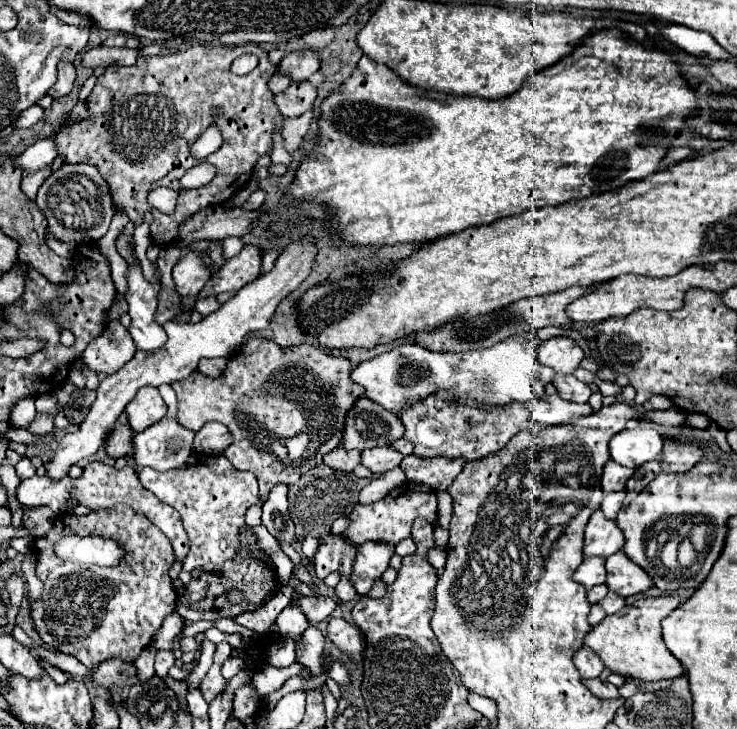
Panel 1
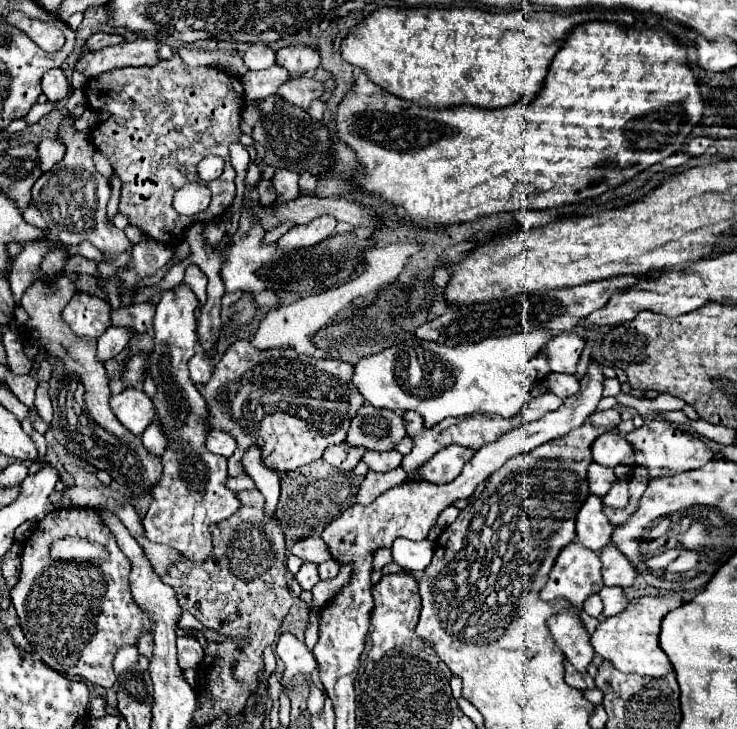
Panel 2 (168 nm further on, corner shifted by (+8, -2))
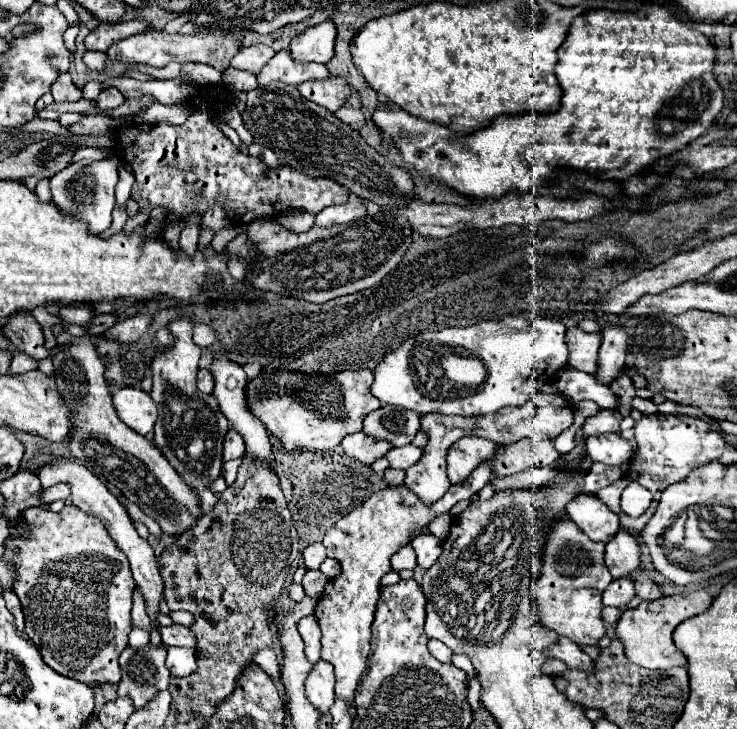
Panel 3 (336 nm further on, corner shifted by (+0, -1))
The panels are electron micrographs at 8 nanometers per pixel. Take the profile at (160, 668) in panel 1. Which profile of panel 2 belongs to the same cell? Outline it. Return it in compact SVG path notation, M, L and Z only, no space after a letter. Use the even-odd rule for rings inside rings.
M142 629L140 637L138 637L138 643L136 643L136 647L138 647L138 651L140 651L142 655L146 655L146 657L150 659L150 657L152 657L152 631L148 631L148 629Z

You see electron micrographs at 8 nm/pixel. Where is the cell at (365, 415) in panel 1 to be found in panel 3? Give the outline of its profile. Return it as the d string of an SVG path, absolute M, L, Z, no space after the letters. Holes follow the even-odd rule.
M382 406L364 418L362 432L386 440L392 446L406 446L420 430L420 414L410 410L398 410L394 406Z

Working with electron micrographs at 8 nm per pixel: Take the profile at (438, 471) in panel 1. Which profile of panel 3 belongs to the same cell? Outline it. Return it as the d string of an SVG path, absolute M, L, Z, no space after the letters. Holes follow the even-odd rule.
M462 438L450 446L448 452L448 478L452 484L462 484L470 472L482 462L492 458L496 444L484 438Z

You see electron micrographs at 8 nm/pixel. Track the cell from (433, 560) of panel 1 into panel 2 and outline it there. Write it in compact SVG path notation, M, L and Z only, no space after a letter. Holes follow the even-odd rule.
M396 539L392 545L394 563L404 567L406 571L424 571L434 555L434 543L430 539L424 541L410 541L410 539Z

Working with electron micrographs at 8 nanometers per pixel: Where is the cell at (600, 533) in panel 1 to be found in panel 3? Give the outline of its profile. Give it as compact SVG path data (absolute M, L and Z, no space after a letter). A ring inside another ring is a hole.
M582 492L568 506L566 512L570 520L594 542L608 542L620 530L620 518L616 512L610 512L606 504L596 494Z

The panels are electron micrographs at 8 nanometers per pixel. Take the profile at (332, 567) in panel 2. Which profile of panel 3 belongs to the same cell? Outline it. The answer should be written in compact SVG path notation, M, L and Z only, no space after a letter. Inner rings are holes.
M326 558L326 560L322 562L320 570L332 580L332 578L336 578L336 576L340 574L340 564L338 564L338 560L334 560L334 558Z

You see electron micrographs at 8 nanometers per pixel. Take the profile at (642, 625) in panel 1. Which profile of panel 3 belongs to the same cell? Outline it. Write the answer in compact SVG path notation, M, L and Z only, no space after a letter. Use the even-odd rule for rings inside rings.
M704 590L662 596L652 602L642 602L638 608L634 608L634 610L628 608L622 612L622 616L616 624L616 638L624 644L626 658L632 664L652 668L652 670L670 670L676 666L686 666L684 654L678 652L672 642L672 632L680 622L688 620L690 616L702 614L710 604L712 604L712 596Z

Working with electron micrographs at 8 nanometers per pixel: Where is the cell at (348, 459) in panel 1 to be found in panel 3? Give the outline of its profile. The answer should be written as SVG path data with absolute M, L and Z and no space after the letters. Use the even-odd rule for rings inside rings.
M356 432L356 434L350 434L346 436L342 442L340 442L342 450L356 458L358 462L370 466L374 460L382 458L392 446L386 442L386 440L374 440L370 436L366 436L364 432Z

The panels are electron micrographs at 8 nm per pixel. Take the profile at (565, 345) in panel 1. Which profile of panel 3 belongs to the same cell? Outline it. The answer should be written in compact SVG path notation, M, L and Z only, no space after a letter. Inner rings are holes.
M572 330L566 334L566 344L570 350L570 362L568 366L594 374L596 372L596 358L598 358L598 344L600 344L600 332L584 334L578 330Z

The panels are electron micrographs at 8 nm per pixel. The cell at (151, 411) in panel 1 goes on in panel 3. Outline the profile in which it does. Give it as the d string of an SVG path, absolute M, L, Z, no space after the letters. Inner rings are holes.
M120 388L112 394L114 408L118 418L132 428L134 432L146 436L156 422L156 404L154 400L140 388Z

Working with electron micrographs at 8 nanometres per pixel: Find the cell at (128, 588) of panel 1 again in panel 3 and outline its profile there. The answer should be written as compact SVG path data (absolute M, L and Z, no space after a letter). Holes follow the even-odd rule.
M72 504L60 512L50 512L40 506L28 508L22 518L30 524L30 534L26 540L8 540L4 556L18 564L14 594L20 598L26 616L24 632L38 646L44 662L58 674L84 684L118 684L118 656L128 646L132 592L136 588L126 554L116 546L98 518L80 512Z

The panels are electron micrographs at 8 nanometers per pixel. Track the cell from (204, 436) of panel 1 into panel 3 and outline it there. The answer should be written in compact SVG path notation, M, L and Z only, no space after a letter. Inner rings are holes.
M228 430L226 440L224 440L224 460L232 460L232 458L242 458L244 456L244 440L236 430Z

